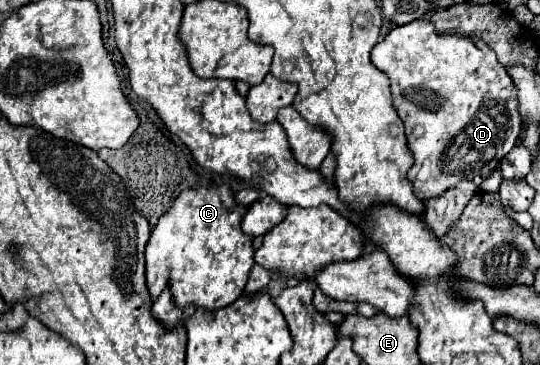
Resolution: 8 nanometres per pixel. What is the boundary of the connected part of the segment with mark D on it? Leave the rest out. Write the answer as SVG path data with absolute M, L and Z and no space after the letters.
M417 19L413 23L395 27L381 43L377 43L371 51L371 61L391 79L393 105L405 123L407 143L415 157L415 165L407 177L413 181L417 197L427 201L429 197L441 195L461 179L473 179L475 175L481 175L483 167L495 165L493 161L505 157L505 153L515 145L519 127L513 81L485 43L481 47L469 37L437 33L431 21Z

